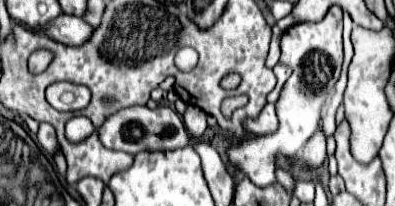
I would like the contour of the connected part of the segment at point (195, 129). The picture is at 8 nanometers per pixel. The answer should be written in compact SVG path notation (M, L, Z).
M187 105L187 111L183 117L185 117L187 131L193 135L193 139L199 139L203 135L203 131L207 129L207 115L201 109Z

